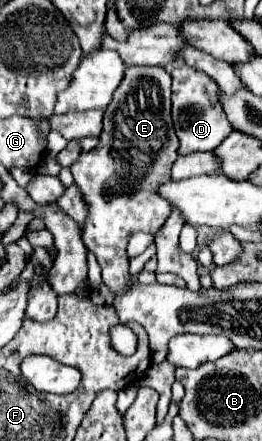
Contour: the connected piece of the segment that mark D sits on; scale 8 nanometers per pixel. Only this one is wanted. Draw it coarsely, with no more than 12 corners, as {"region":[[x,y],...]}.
{"region":[[179,66],[173,124],[179,154],[213,150],[229,136],[209,76]]}

